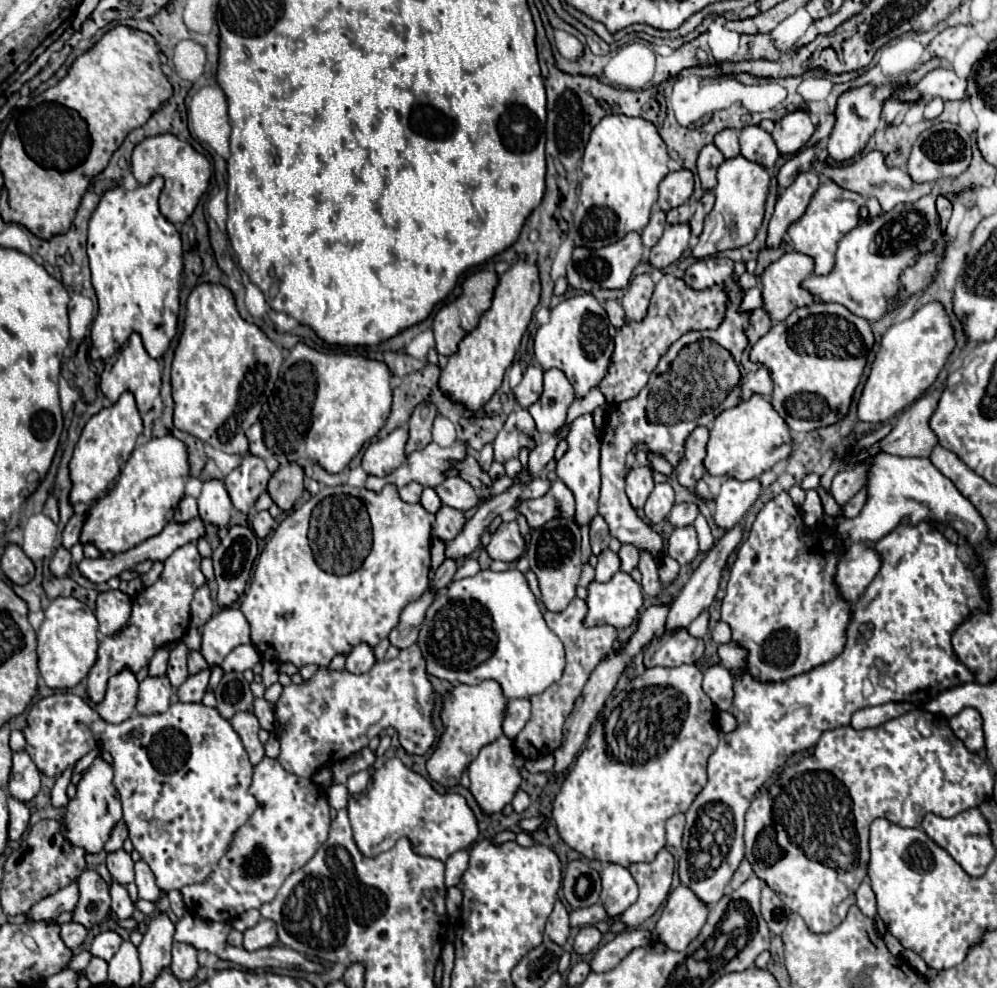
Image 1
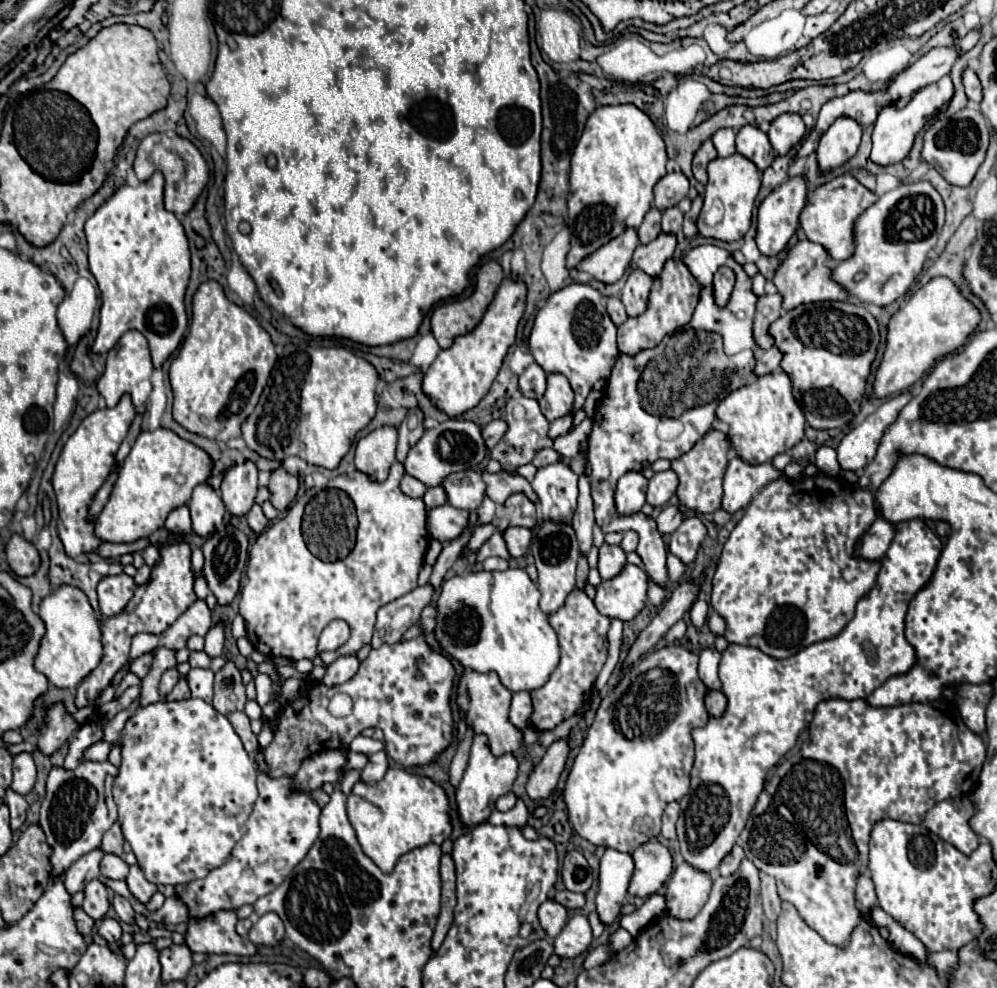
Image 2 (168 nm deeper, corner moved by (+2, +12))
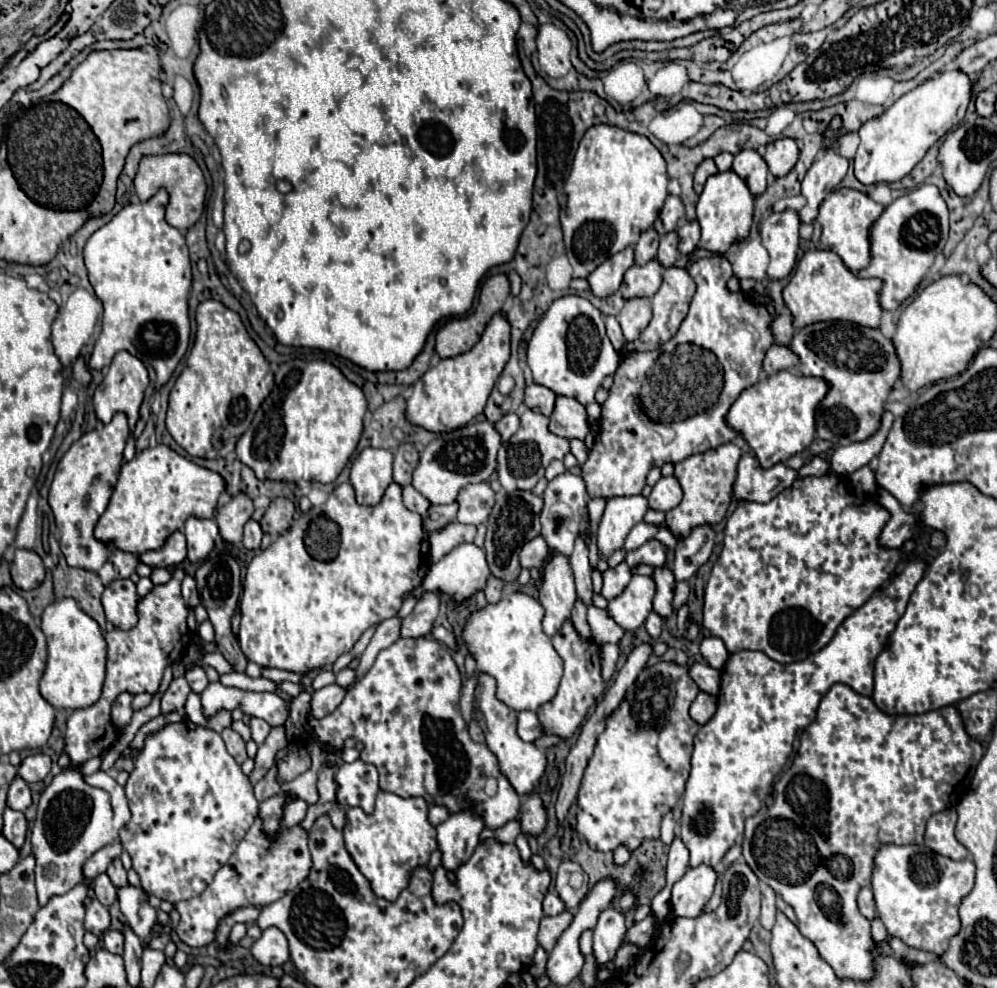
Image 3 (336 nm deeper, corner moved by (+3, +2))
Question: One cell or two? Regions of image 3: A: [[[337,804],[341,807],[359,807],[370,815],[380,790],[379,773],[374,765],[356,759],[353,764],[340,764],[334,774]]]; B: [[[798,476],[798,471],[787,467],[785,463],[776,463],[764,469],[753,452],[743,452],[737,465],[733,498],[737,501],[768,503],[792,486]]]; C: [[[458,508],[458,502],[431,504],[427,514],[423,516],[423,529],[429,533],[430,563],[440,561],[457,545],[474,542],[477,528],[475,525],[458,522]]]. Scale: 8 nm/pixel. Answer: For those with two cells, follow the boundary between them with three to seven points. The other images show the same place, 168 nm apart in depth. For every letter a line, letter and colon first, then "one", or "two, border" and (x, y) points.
A: one
B: one
C: two, border (456, 520), (442, 527), (429, 534)

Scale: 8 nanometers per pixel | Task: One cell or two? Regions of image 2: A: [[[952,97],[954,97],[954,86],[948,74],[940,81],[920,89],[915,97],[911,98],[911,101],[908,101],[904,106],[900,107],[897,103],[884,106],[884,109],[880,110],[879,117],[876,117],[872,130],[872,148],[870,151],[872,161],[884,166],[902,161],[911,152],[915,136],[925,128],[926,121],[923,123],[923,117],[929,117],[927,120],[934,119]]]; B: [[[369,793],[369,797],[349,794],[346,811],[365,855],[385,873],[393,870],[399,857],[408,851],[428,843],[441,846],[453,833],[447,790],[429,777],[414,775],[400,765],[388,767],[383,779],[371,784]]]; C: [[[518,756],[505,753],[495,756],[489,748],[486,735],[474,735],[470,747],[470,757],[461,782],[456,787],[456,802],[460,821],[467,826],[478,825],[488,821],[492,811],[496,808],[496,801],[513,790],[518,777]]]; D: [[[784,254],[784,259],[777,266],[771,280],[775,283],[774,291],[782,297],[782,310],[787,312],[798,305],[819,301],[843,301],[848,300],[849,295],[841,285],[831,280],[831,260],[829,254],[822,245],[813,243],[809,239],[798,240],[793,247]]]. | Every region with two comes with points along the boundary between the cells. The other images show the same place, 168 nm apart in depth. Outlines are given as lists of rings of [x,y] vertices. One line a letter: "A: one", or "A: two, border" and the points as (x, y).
A: one
B: one
C: one
D: one

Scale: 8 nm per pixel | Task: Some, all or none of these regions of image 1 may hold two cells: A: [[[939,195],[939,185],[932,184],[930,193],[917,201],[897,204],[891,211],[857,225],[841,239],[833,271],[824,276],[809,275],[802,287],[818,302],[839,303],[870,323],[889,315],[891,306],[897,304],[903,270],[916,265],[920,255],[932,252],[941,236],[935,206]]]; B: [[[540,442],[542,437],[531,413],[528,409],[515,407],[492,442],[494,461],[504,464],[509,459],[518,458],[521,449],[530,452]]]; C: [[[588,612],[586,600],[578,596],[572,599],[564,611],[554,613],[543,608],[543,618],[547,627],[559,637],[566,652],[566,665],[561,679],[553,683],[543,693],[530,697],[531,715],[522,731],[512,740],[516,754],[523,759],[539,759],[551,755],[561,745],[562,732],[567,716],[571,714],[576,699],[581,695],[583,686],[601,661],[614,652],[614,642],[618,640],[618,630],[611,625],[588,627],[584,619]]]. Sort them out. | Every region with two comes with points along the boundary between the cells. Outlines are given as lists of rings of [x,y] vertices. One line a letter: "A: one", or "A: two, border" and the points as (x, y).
A: one
B: one
C: one

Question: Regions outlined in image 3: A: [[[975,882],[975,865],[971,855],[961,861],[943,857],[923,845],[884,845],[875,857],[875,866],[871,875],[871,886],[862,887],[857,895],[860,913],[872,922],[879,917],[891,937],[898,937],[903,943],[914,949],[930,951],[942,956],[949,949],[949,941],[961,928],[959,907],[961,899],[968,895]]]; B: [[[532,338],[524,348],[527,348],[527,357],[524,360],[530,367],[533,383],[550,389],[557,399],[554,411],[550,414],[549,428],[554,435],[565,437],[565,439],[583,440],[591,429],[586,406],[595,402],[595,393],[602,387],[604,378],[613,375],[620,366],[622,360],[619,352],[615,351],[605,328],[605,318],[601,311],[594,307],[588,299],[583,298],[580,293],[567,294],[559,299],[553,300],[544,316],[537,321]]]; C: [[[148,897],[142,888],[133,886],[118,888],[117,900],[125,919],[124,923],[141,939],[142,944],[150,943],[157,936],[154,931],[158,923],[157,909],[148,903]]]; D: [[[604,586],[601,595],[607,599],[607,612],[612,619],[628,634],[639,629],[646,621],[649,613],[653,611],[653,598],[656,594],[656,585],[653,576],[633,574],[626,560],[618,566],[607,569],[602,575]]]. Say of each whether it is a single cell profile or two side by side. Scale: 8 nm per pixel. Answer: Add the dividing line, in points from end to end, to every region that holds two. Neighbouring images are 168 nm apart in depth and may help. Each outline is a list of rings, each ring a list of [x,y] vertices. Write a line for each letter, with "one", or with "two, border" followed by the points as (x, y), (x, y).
A: two, border (871, 886), (874, 901), (877, 915)
B: two, border (557, 396), (570, 396), (585, 406)
C: one
D: two, border (632, 573), (629, 582), (622, 592), (608, 601)

